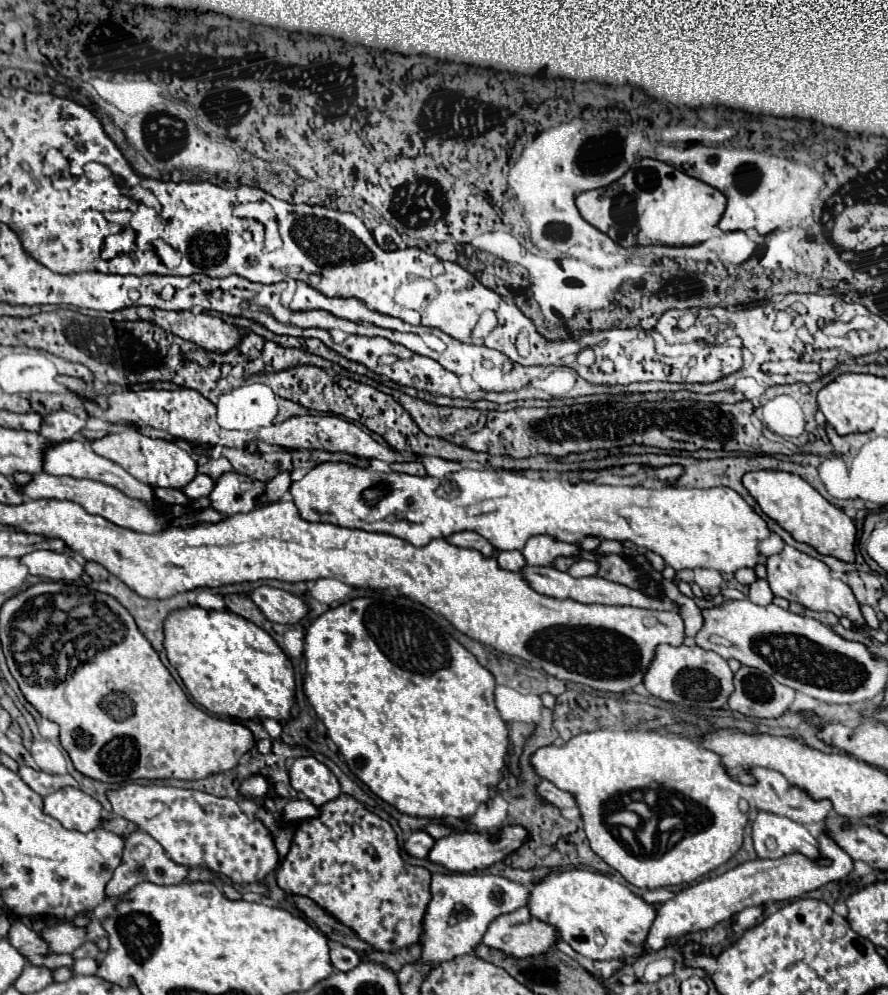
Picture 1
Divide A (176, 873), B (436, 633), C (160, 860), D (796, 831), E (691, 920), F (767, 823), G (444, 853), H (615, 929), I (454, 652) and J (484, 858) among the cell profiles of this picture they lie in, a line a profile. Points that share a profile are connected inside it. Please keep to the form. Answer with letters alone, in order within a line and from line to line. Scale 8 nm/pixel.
A C
B I
D F
E
G J
H

